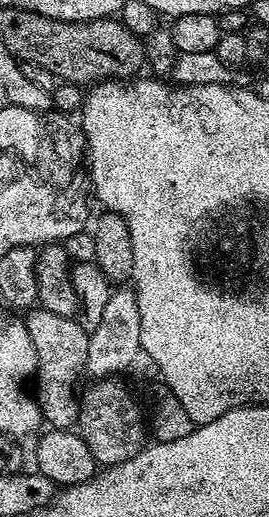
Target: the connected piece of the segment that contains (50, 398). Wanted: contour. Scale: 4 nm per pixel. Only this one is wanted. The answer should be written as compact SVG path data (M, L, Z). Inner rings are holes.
M40 307L32 308L26 314L25 320L29 339L33 339L33 351L37 351L33 385L37 390L37 400L39 409L43 412L43 420L52 429L74 430L79 424L81 400L77 389L75 393L75 384L79 381L79 372L82 374L85 369L89 335L79 326L75 317L62 318L61 315L55 315Z

